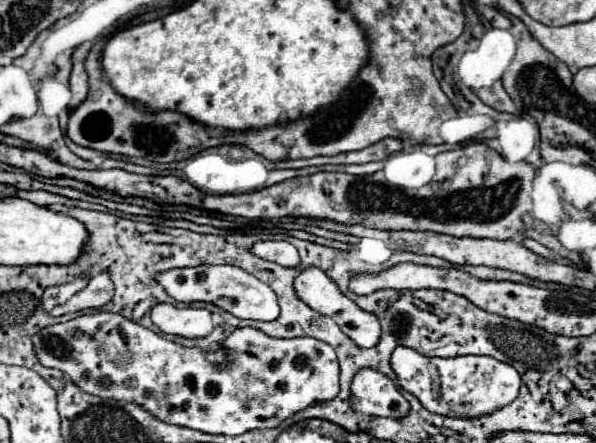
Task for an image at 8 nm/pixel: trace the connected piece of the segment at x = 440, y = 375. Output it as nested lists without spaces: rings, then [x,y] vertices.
[[[399,346],[391,356],[391,368],[403,390],[411,392],[429,412],[443,416],[473,418],[491,414],[497,408],[513,402],[519,394],[519,372],[489,356],[455,356],[455,358],[427,358],[411,348]]]

